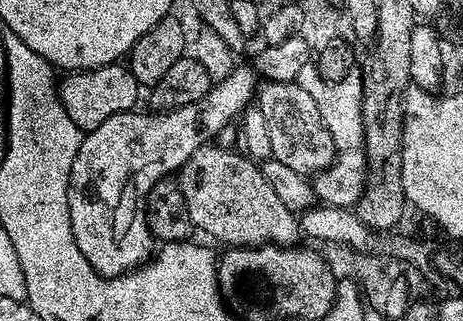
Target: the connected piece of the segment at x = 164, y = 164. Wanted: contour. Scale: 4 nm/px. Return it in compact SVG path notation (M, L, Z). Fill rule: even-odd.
M236 66L232 72L226 73L222 78L224 80L221 81L220 84L219 81L212 83L211 88L205 94L205 98L201 98L189 106L181 106L180 108L169 110L168 112L157 112L154 110L139 112L140 110L132 110L122 112L121 114L113 114L113 118L105 118L105 122L101 122L101 126L97 126L92 132L84 135L81 146L77 150L77 158L73 158L73 170L69 174L69 218L73 226L73 238L77 242L77 248L81 250L81 254L85 254L85 262L89 262L89 266L93 266L95 272L99 272L102 276L124 276L126 272L133 272L136 268L142 268L144 264L152 259L153 248L151 252L151 244L153 245L153 237L147 225L147 195L149 194L149 190L158 180L178 173L183 163L185 163L201 145L214 141L216 137L218 137L219 131L228 127L228 125L232 123L231 119L233 119L235 115L236 119L236 117L256 99L257 83L255 84L255 72L253 69Z

